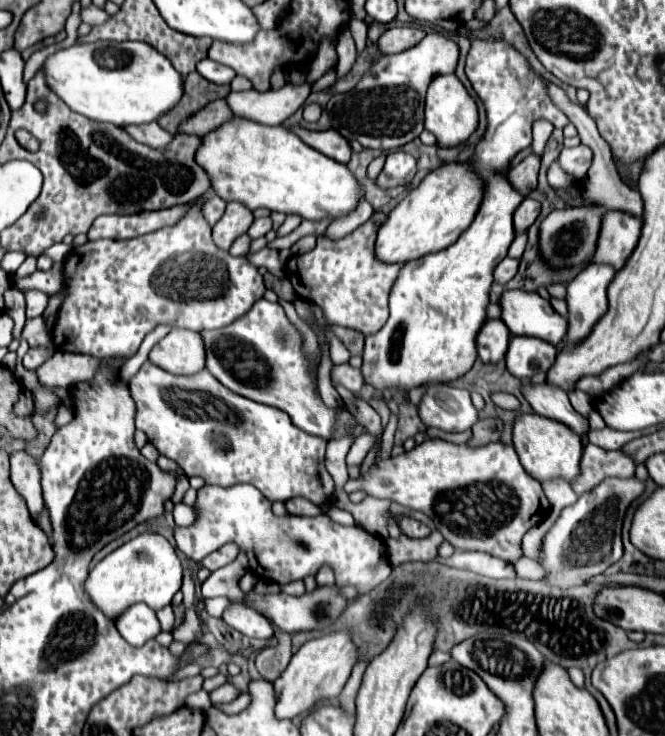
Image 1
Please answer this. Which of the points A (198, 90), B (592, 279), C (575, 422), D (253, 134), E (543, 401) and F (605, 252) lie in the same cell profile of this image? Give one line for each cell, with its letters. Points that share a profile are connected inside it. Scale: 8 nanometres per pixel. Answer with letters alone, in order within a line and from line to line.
A
B
C E
D
F

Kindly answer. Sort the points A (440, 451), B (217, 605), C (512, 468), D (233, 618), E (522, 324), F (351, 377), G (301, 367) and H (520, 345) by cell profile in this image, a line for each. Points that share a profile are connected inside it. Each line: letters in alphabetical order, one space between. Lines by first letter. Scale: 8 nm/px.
A C
B
D
E
F
G
H

